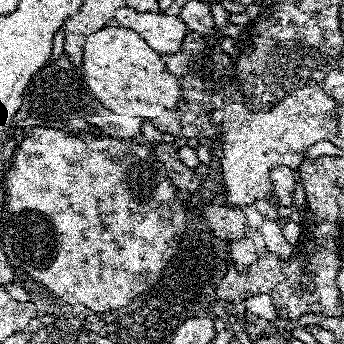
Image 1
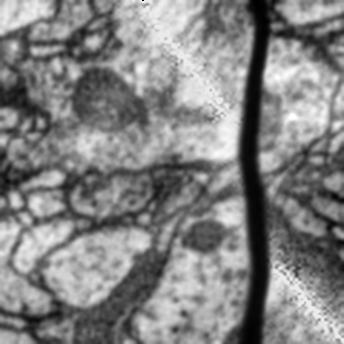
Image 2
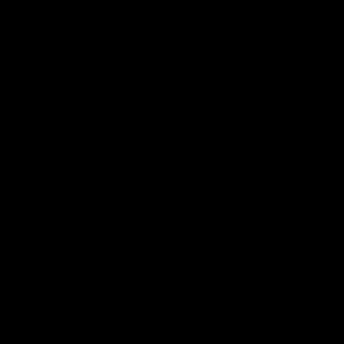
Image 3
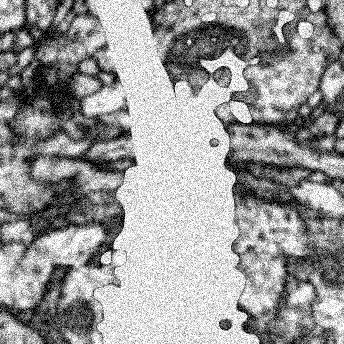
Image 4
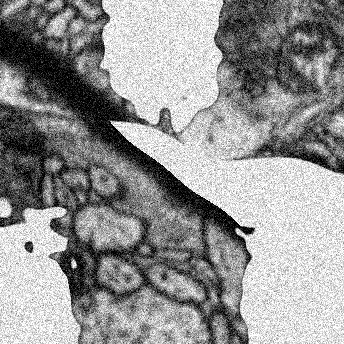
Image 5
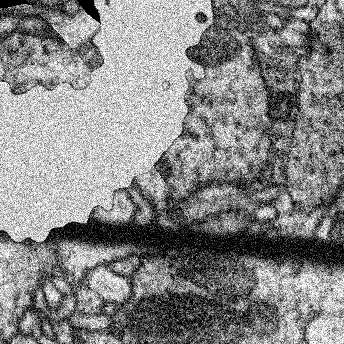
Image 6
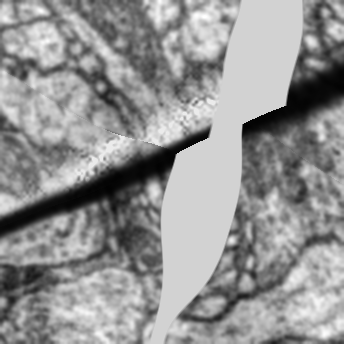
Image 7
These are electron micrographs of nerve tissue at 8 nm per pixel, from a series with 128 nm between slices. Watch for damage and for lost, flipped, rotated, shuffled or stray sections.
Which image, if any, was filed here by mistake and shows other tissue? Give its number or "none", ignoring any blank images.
5

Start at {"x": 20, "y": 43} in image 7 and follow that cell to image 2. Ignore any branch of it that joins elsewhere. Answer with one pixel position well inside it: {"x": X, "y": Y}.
{"x": 36, "y": 243}

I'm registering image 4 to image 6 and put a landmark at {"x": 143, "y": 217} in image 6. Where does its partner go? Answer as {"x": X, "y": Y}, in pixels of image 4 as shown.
{"x": 117, "y": 223}

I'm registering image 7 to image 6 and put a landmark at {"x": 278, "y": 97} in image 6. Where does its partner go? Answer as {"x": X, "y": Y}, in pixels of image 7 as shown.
{"x": 24, "y": 269}

